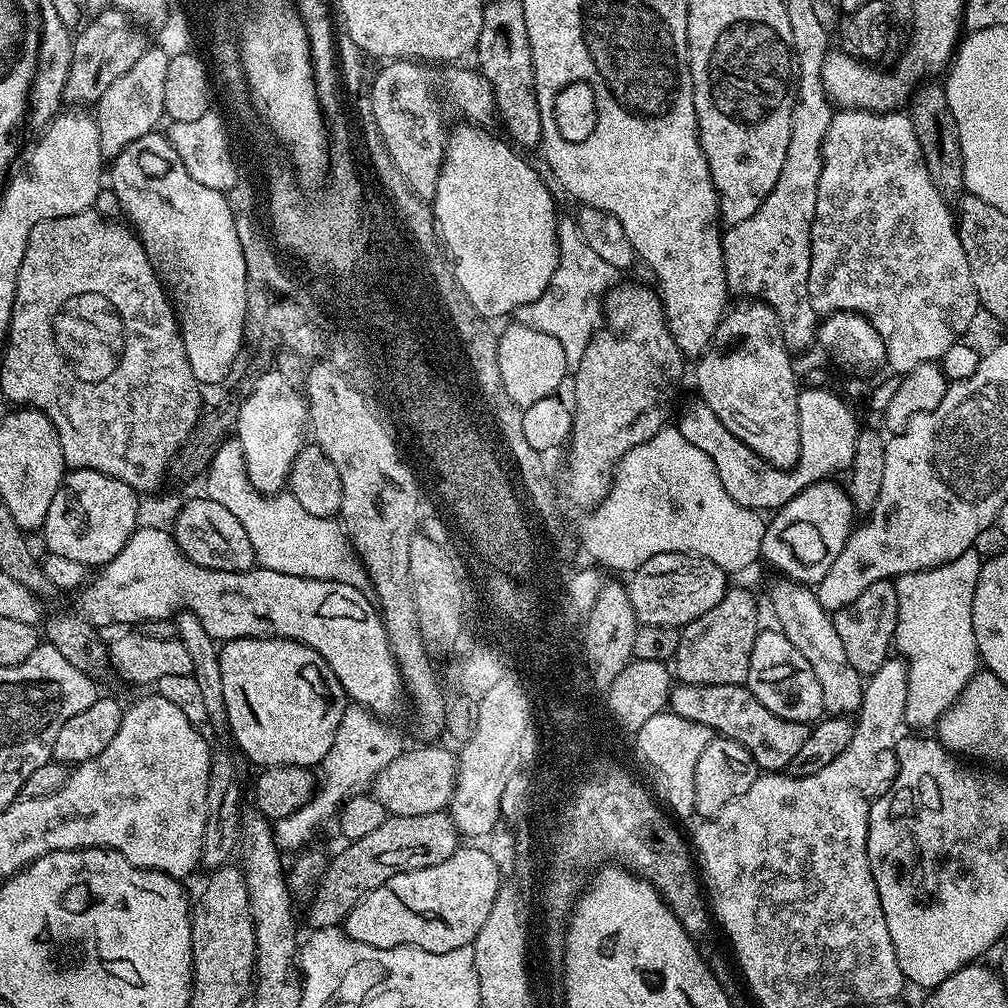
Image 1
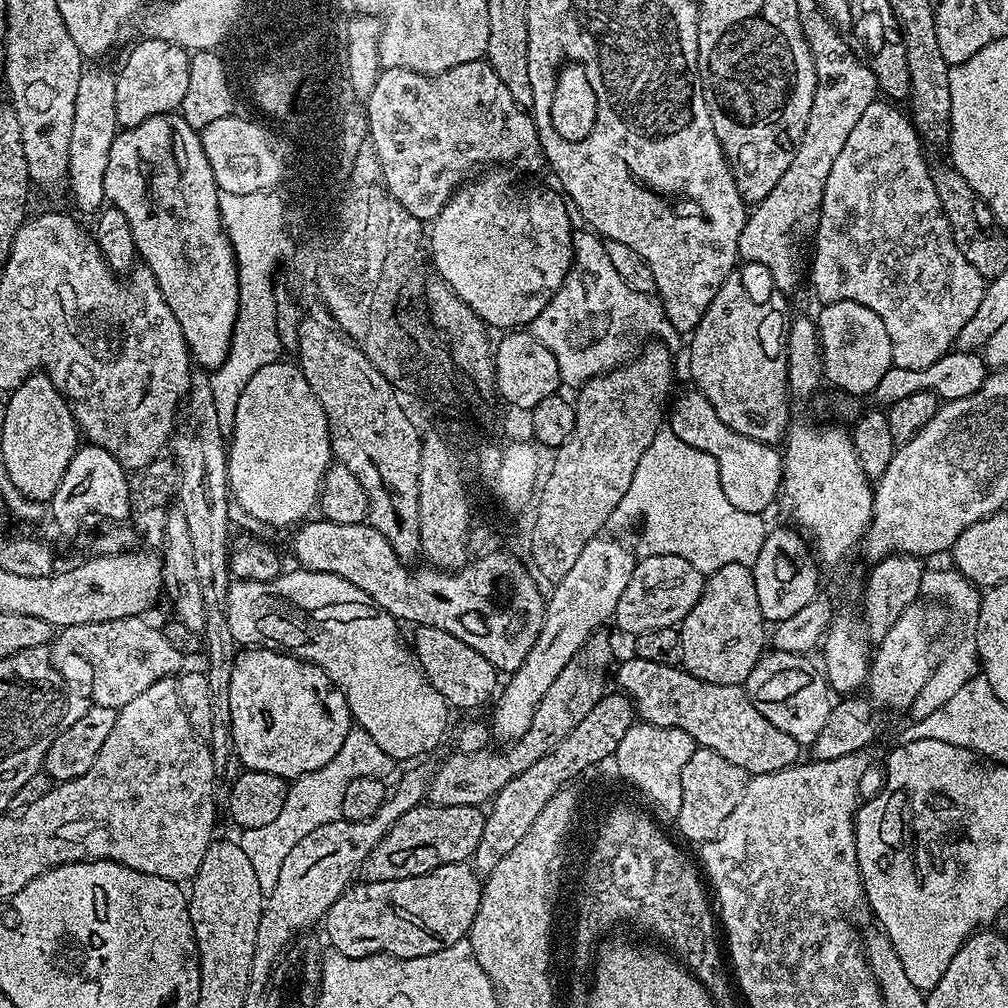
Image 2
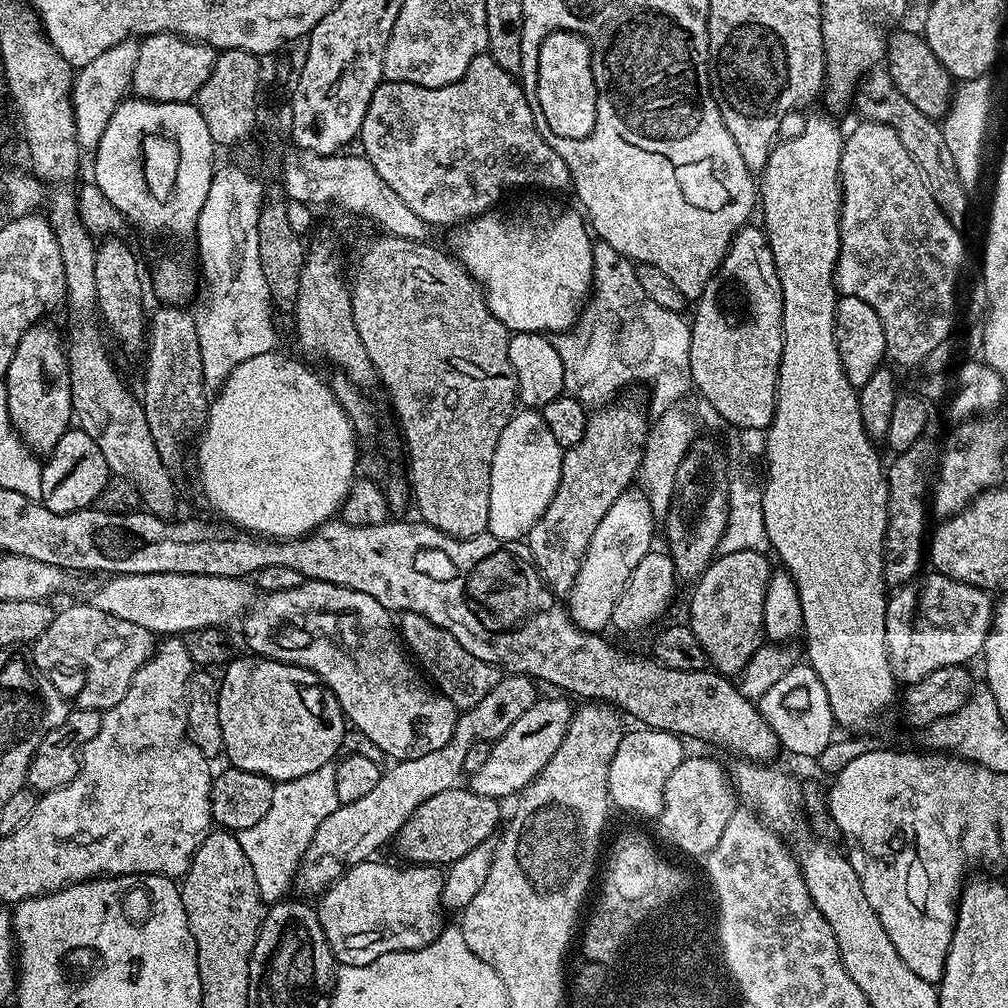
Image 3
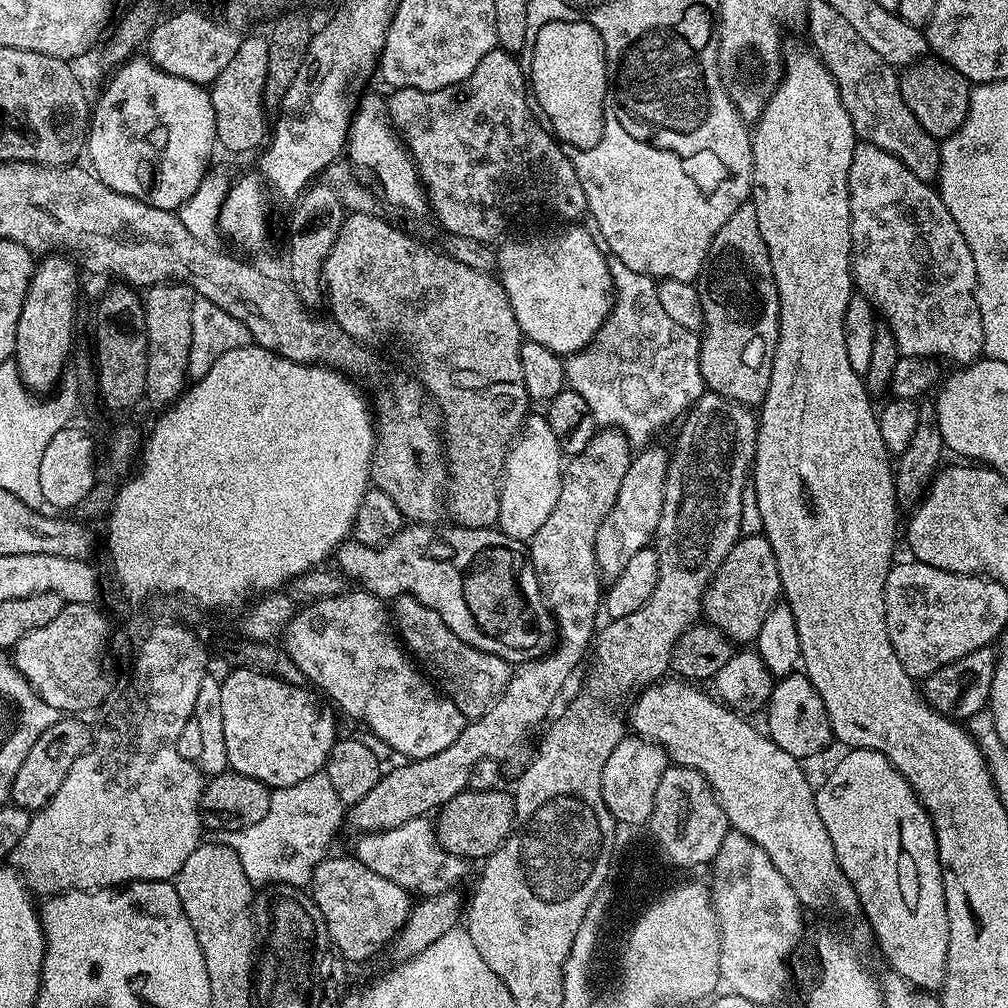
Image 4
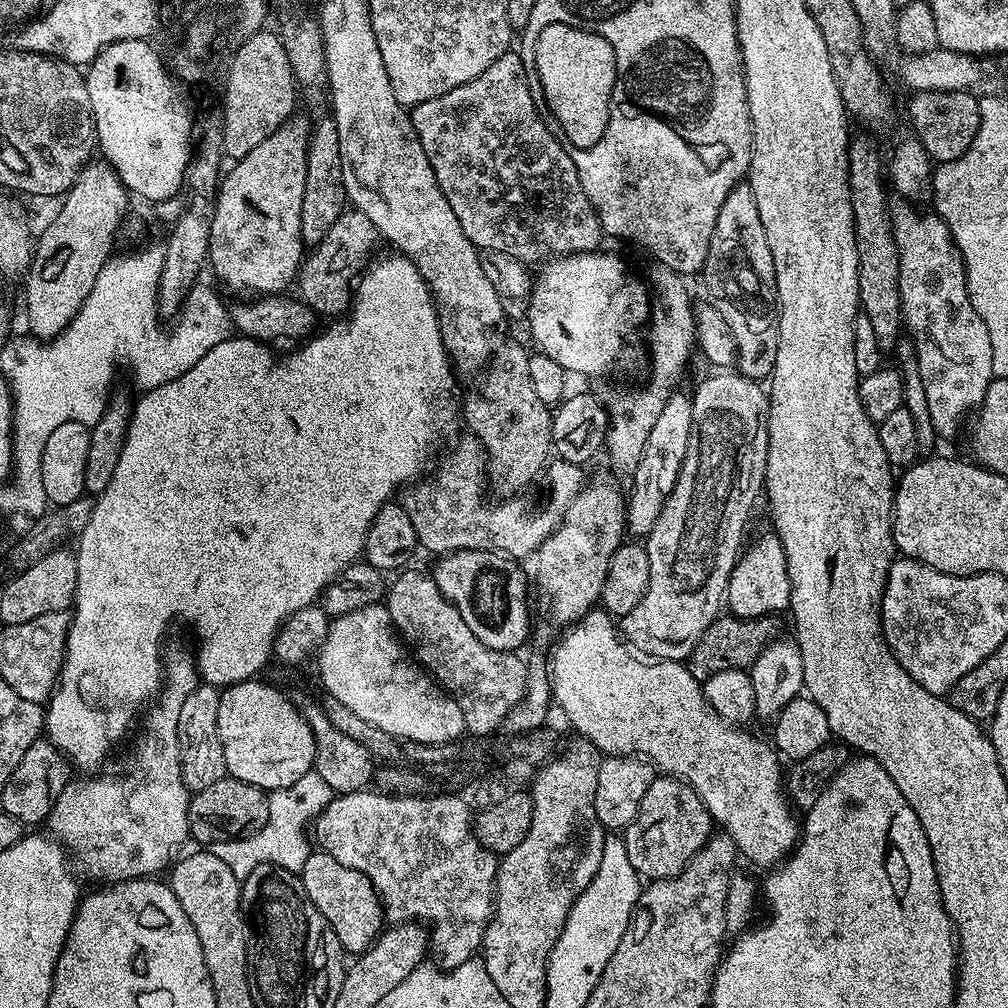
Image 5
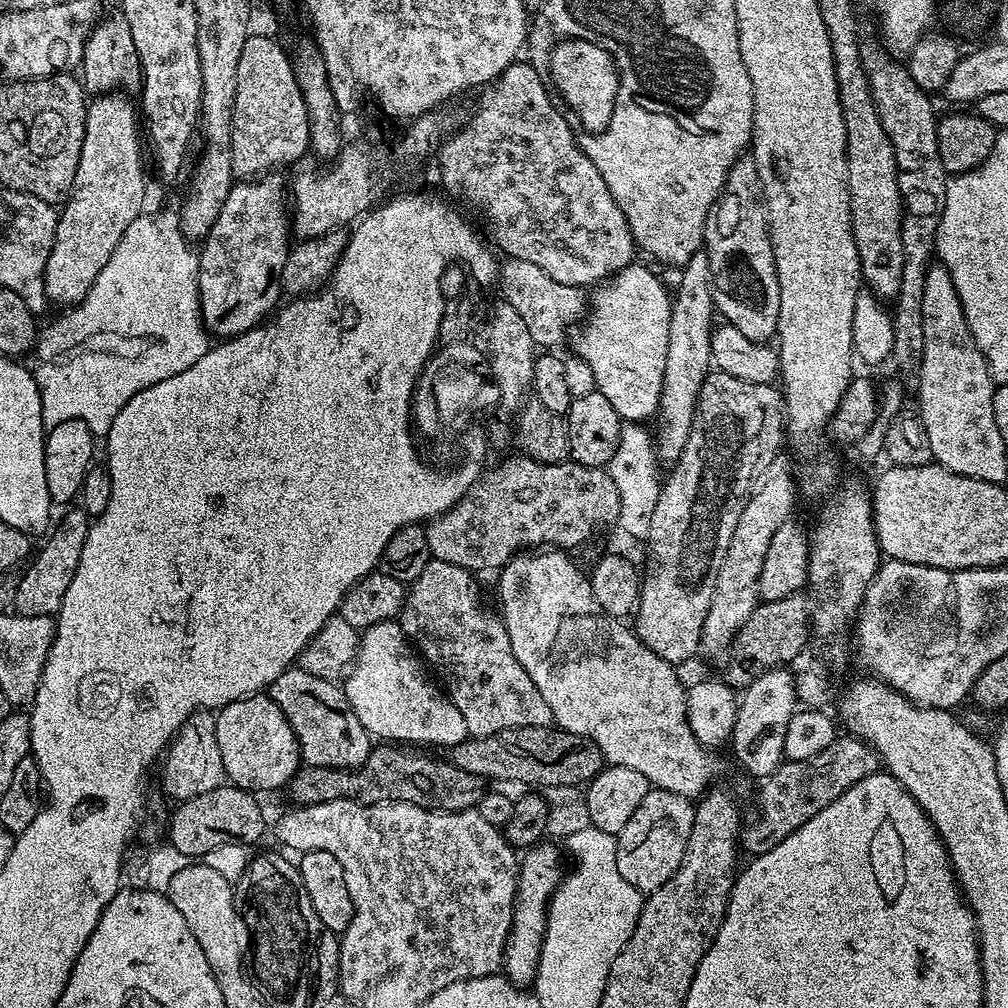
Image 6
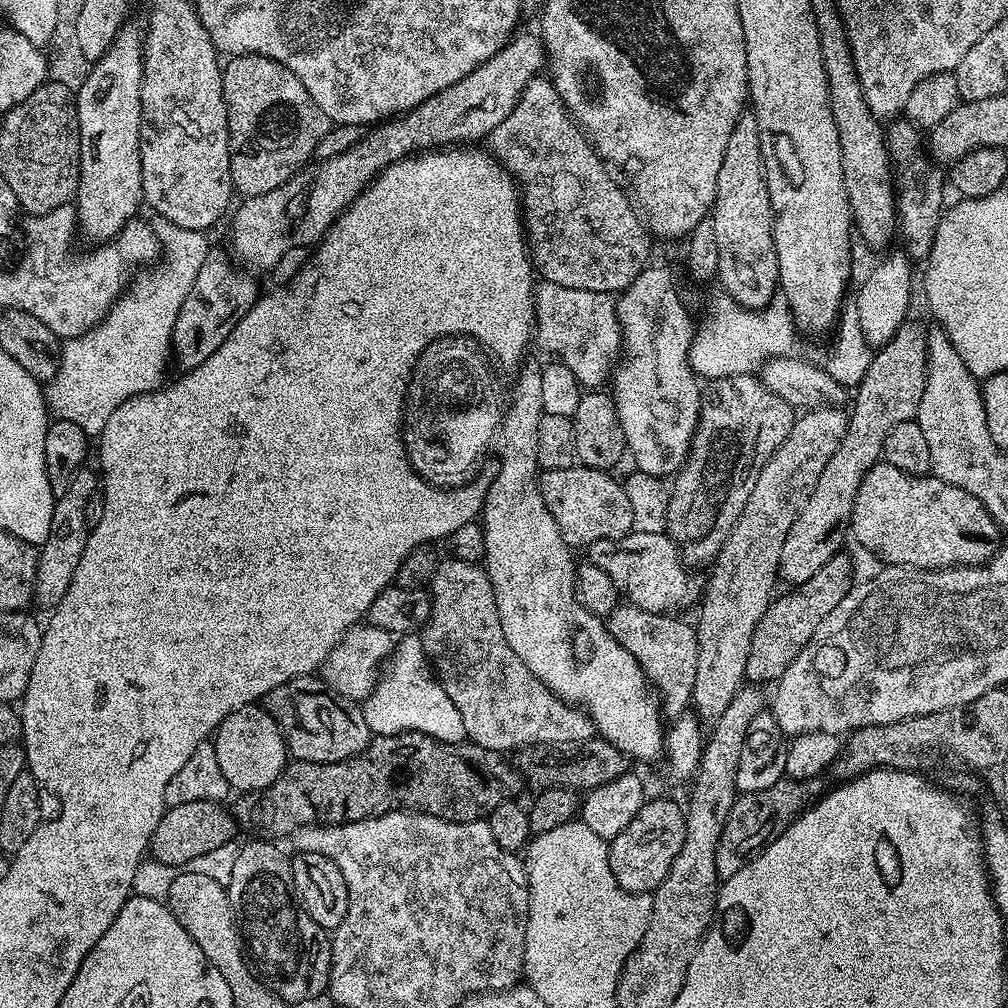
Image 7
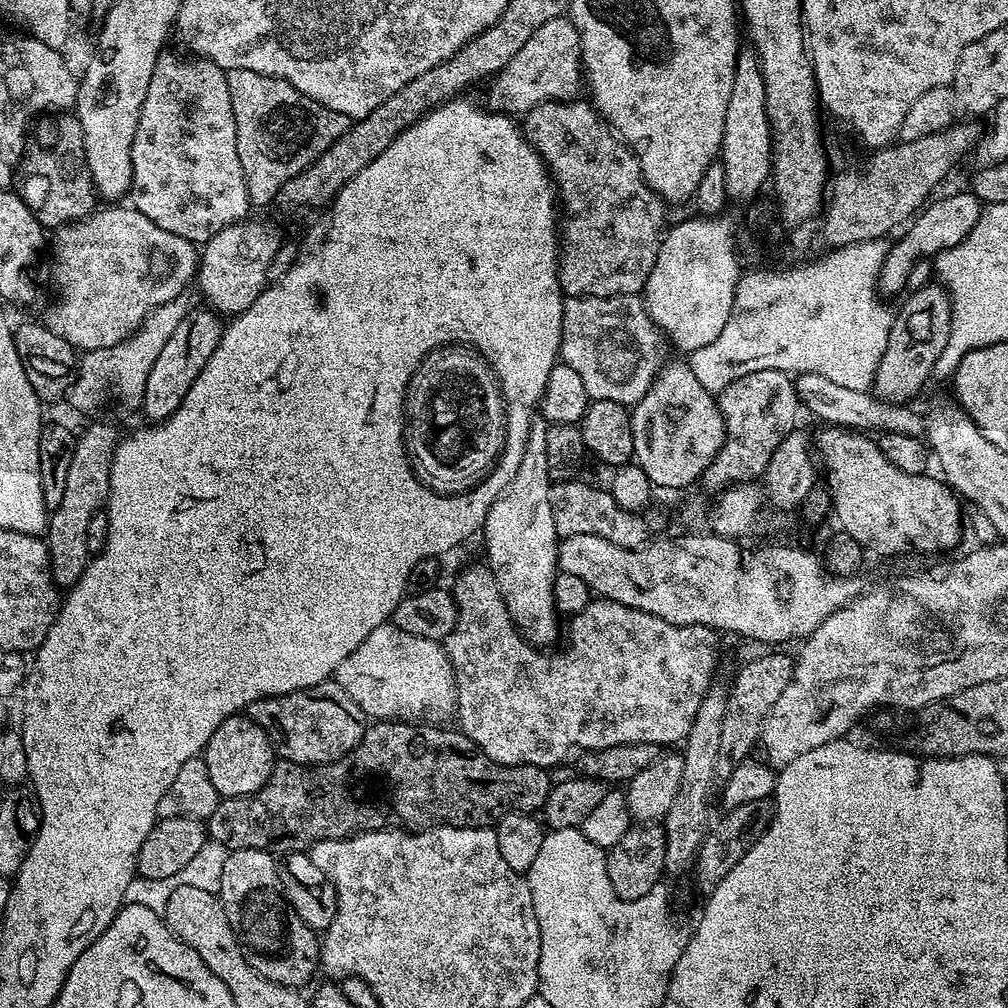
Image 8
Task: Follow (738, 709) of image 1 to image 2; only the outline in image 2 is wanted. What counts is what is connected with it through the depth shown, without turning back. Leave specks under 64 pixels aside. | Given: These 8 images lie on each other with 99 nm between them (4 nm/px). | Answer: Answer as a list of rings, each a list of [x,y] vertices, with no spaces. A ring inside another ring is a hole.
[[[629,658],[620,669],[617,667],[616,680],[619,691],[627,696],[632,702],[632,707],[636,709],[637,717],[643,723],[653,724],[654,726],[662,726],[663,728],[677,728],[678,730],[686,730],[686,734],[690,734],[690,738],[695,740],[701,748],[709,748],[718,754],[722,754],[722,758],[726,758],[729,762],[734,762],[734,766],[742,766],[742,770],[746,770],[752,776],[761,776],[762,774],[770,774],[777,772],[783,768],[791,768],[793,764],[801,759],[800,752],[802,746],[794,738],[790,738],[790,734],[786,734],[786,730],[778,730],[778,726],[774,726],[774,722],[770,722],[770,718],[766,718],[762,714],[762,710],[758,710],[758,706],[754,706],[754,702],[749,698],[747,691],[739,684],[715,684],[714,682],[702,682],[702,678],[694,678],[694,674],[684,671],[680,666],[662,666],[662,662],[646,662],[645,660],[637,660]]]

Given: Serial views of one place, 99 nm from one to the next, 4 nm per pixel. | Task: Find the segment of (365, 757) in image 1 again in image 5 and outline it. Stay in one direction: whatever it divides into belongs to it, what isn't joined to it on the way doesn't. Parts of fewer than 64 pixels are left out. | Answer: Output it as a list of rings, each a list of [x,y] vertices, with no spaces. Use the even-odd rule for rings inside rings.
[[[316,771],[307,772],[285,788],[274,788],[268,792],[268,805],[270,806],[270,818],[266,818],[266,826],[249,836],[243,836],[241,840],[216,840],[210,846],[214,858],[222,858],[230,870],[241,882],[252,871],[263,864],[273,864],[279,868],[285,868],[291,872],[299,873],[305,865],[312,851],[311,839],[305,835],[306,824],[313,823],[332,801],[334,793],[330,786],[326,785],[322,776]]]

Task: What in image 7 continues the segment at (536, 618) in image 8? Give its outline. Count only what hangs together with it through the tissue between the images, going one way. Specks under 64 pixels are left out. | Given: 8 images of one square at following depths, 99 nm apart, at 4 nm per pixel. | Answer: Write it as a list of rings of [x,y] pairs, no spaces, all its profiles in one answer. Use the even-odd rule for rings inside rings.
[[[534,367],[533,369],[528,368],[522,371],[516,384],[514,382],[511,393],[513,398],[512,412],[510,412],[510,420],[506,422],[506,432],[502,432],[500,435],[498,445],[498,453],[500,452],[501,461],[499,460],[497,463],[497,473],[494,482],[490,482],[490,490],[488,491],[488,497],[484,499],[484,510],[482,513],[482,529],[484,531],[482,564],[483,567],[487,568],[488,577],[492,583],[494,598],[498,606],[498,618],[502,622],[502,634],[506,634],[506,642],[510,642],[510,650],[514,650],[514,654],[518,654],[518,658],[522,658],[526,670],[530,670],[530,674],[534,674],[534,678],[538,678],[554,695],[565,700],[567,704],[577,705],[587,711],[588,717],[592,719],[592,727],[598,733],[599,739],[608,740],[614,746],[618,746],[618,750],[625,752],[633,761],[656,760],[659,756],[661,759],[662,753],[666,748],[666,724],[663,724],[665,721],[662,719],[662,705],[659,695],[654,694],[653,689],[648,683],[648,676],[634,658],[634,654],[630,654],[630,650],[626,650],[626,646],[622,646],[616,641],[614,634],[608,632],[605,621],[601,617],[595,616],[590,610],[586,610],[581,606],[576,595],[576,569],[578,564],[577,561],[572,561],[571,551],[573,549],[563,540],[563,536],[559,532],[559,528],[555,524],[550,510],[545,506],[544,499],[540,493],[537,440],[538,426],[544,415],[544,407],[542,406],[542,378],[539,369]]]

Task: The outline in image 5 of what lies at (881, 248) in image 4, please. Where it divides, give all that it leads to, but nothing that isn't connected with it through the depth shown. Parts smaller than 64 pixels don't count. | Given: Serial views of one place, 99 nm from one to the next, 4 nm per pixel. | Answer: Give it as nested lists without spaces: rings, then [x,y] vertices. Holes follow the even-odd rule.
[[[900,202],[904,204],[893,203],[890,211],[892,213],[892,233],[894,234],[894,242],[898,246],[898,290],[902,300],[902,314],[904,315],[904,326],[907,335],[916,346],[916,357],[918,358],[918,370],[922,374],[922,386],[926,386],[926,402],[930,405],[930,418],[934,422],[934,430],[937,437],[952,436],[960,428],[960,423],[964,420],[968,408],[975,409],[977,405],[983,401],[984,394],[989,384],[994,379],[992,367],[994,366],[994,350],[990,346],[990,334],[986,330],[986,322],[978,314],[978,310],[974,310],[974,306],[968,297],[968,287],[966,286],[966,270],[964,269],[964,259],[958,250],[958,246],[954,242],[952,232],[946,226],[946,222],[937,216],[935,211],[919,212],[916,208],[911,208],[911,203]]]

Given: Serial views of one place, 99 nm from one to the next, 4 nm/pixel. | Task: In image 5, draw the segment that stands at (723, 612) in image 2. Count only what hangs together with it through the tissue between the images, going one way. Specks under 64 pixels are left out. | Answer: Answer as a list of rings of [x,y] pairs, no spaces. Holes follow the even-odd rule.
[[[765,530],[749,548],[747,545],[740,553],[728,579],[726,608],[731,615],[742,620],[787,613],[791,589],[790,574],[786,570],[786,550],[782,550],[782,542],[775,532]]]

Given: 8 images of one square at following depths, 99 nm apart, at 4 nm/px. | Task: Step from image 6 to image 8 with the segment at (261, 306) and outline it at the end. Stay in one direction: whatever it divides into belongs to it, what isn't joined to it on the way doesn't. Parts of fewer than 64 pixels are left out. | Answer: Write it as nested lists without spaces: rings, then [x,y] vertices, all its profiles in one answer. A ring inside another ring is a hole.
[[[207,306],[201,308],[189,307],[177,329],[171,334],[166,346],[158,354],[154,361],[154,367],[150,370],[150,378],[146,378],[146,390],[144,391],[144,403],[142,412],[145,412],[152,422],[168,420],[174,410],[182,406],[182,398],[194,386],[194,378],[202,374],[202,366],[210,362],[210,354],[218,350],[218,342],[222,338],[225,321],[217,313]]]

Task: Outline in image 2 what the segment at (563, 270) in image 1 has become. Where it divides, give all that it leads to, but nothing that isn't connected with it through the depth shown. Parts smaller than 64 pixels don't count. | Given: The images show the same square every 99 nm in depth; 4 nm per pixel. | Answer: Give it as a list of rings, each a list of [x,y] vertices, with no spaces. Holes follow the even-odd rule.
[[[576,230],[572,233],[572,265],[562,286],[552,293],[542,314],[538,314],[538,318],[534,318],[530,325],[532,336],[538,338],[538,342],[542,342],[546,350],[550,350],[550,354],[554,354],[561,381],[565,385],[569,384],[572,390],[579,389],[587,380],[629,363],[653,337],[657,341],[668,342],[671,341],[671,336],[677,335],[676,328],[666,318],[663,304],[651,304],[648,301],[651,299],[645,293],[631,292],[626,282],[622,282],[618,270],[614,270],[610,254],[606,254],[604,249],[605,241],[591,230],[583,231]]]

